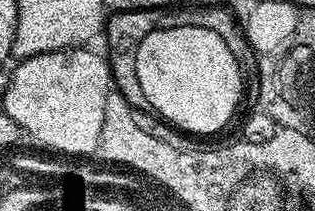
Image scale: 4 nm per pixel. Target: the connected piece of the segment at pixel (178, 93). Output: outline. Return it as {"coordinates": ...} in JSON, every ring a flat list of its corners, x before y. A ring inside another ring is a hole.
{"coordinates":[[188,23,176,28,157,28,141,42,137,51,137,77,141,90,149,100,151,112,164,116,171,124,184,128,187,132,196,132,207,136,210,132,219,132,231,120,235,107,239,104,239,95,243,92,244,73,233,58,229,46,225,46,222,35,216,29,202,28]]}

